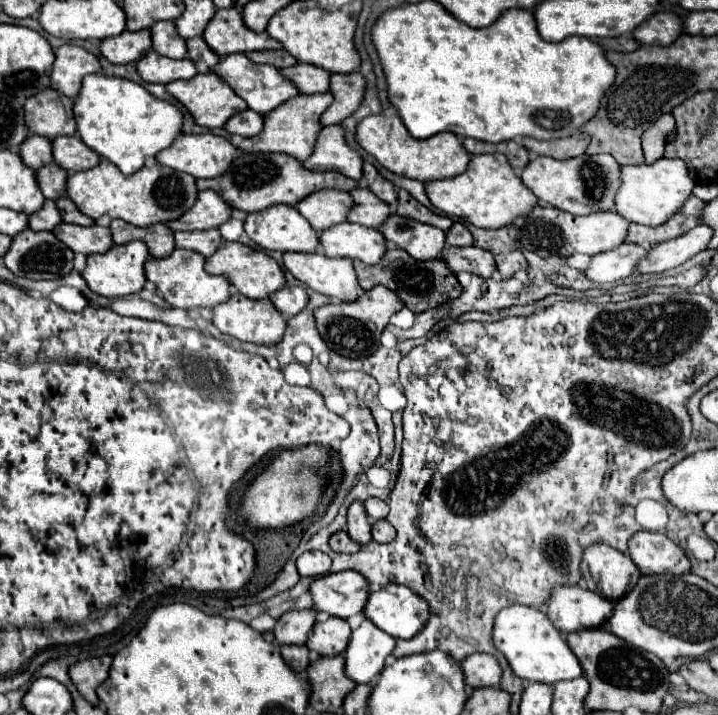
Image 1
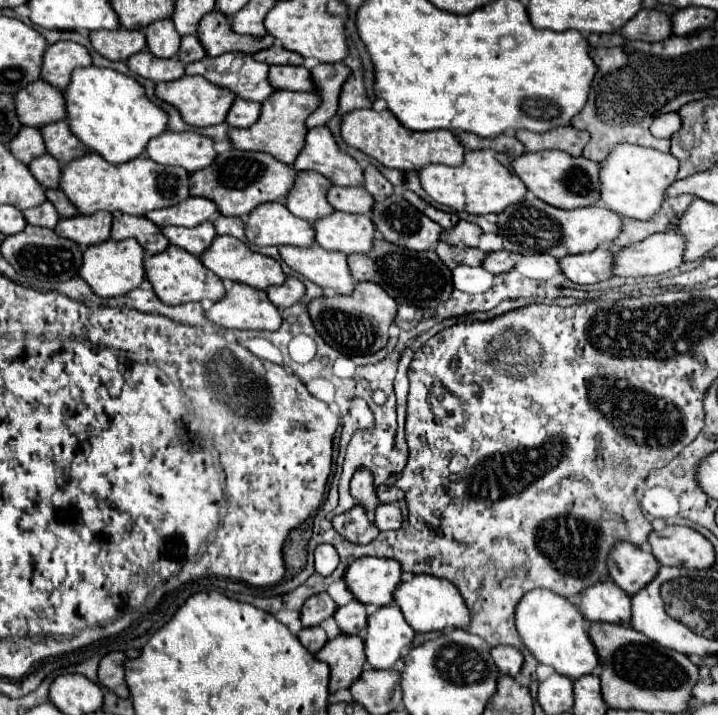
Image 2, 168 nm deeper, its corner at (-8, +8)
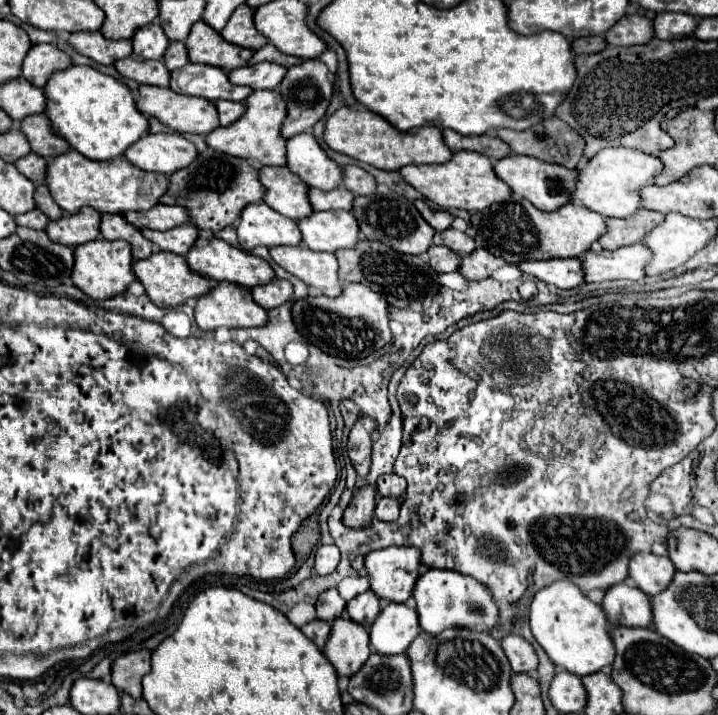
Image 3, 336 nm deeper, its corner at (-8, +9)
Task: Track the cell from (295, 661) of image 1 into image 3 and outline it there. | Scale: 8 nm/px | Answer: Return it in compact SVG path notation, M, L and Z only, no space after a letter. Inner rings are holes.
M312 620L312 622L304 624L300 630L302 630L320 650L324 648L324 644L326 644L326 640L328 640L328 636L330 636L330 624L324 622L324 620Z

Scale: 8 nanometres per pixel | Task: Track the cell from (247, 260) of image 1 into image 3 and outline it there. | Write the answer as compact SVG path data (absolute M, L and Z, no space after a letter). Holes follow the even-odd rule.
M200 234L198 240L194 242L194 246L190 248L190 252L186 254L186 262L194 272L198 272L206 278L212 278L216 282L226 280L226 282L232 282L232 284L238 284L238 286L244 286L244 288L266 284L276 276L266 260L262 260L254 254L248 254L246 250L230 246L228 242L216 238L214 234Z

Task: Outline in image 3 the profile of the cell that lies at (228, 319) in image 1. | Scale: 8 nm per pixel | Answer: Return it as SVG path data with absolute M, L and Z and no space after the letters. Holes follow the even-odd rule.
M218 282L208 294L200 296L194 308L196 324L204 332L224 328L250 328L266 324L266 310L256 306L250 290L238 284Z

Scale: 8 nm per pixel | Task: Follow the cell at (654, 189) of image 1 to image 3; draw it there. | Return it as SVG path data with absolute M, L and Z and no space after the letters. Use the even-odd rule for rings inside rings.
M606 148L578 170L576 190L570 194L570 202L598 212L604 218L626 218L640 210L638 188L650 184L654 176L662 172L662 162L652 154L642 154L630 148Z

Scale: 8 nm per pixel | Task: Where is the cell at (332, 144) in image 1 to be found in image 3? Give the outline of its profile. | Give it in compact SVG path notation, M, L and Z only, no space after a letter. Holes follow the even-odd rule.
M298 134L286 140L286 166L304 184L318 190L334 190L342 184L340 166L330 160L312 134Z

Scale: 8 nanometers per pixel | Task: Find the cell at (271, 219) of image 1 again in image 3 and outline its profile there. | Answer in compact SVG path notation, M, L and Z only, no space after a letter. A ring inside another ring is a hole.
M264 202L250 204L242 210L236 232L242 248L298 246L302 242L298 224L274 212Z

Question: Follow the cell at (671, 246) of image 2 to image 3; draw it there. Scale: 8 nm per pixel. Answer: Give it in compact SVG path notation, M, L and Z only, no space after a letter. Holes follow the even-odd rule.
M644 244L622 246L618 250L588 250L580 256L584 282L604 282L604 280L640 280L646 274L642 268L650 260L650 250Z

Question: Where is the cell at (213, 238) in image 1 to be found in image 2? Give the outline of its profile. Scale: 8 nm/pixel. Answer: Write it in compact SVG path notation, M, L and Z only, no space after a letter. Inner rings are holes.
M210 221L196 227L162 227L162 233L168 237L170 245L182 247L194 255L202 255L210 241L216 239L216 229Z

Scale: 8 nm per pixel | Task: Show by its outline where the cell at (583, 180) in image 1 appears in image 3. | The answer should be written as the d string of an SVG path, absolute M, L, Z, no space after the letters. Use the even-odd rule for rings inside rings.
M510 154L494 164L494 172L500 180L504 180L514 194L530 200L538 210L554 210L562 204L570 202L570 190L574 190L574 180L578 176L576 170L562 168L560 164L546 164L542 160L534 160L528 156Z

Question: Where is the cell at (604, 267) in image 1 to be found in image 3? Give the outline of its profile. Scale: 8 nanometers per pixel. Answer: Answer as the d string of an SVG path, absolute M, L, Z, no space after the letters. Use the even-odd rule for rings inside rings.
M578 258L526 260L518 262L516 268L532 278L538 278L556 288L576 288L582 284L582 268L578 268Z

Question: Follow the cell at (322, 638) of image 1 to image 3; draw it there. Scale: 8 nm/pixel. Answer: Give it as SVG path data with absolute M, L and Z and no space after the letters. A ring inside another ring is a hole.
M366 590L366 592L358 594L356 598L352 598L346 604L346 610L354 622L358 622L358 624L370 622L372 624L380 612L380 598L372 590Z

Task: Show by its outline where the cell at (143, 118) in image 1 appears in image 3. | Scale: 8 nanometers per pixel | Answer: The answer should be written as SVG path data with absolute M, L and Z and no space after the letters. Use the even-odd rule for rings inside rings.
M70 66L66 70L54 72L44 88L44 96L46 96L46 116L50 120L52 132L64 138L70 144L70 148L78 150L82 156L90 160L112 160L116 156L122 156L122 152L130 144L134 144L148 132L148 118L136 110L130 90L116 78L100 74L90 66Z

